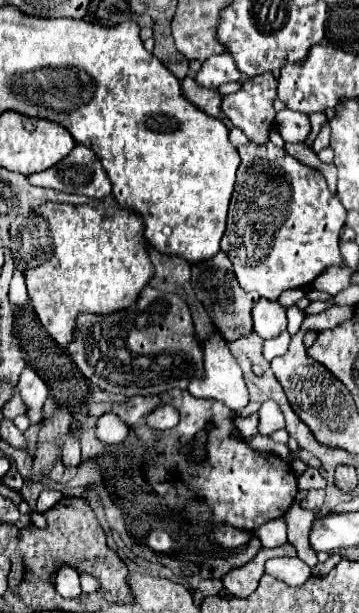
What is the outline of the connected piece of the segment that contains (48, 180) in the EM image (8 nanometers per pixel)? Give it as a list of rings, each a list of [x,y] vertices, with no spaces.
[[[76,143],[74,149],[50,169],[28,175],[28,181],[30,185],[50,187],[90,199],[102,199],[112,191],[110,179],[100,167],[100,159],[90,147],[84,147],[80,143]]]

